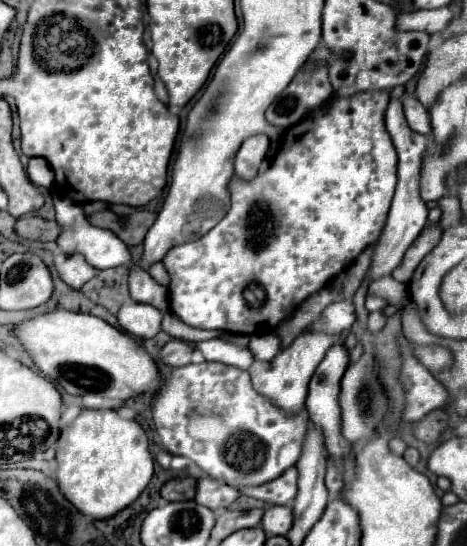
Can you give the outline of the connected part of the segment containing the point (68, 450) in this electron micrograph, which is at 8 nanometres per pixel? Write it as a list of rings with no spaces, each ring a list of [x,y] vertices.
[[[82,410],[62,432],[56,452],[56,480],[60,492],[90,520],[108,520],[136,502],[150,484],[154,460],[140,424],[124,420],[116,410]]]

